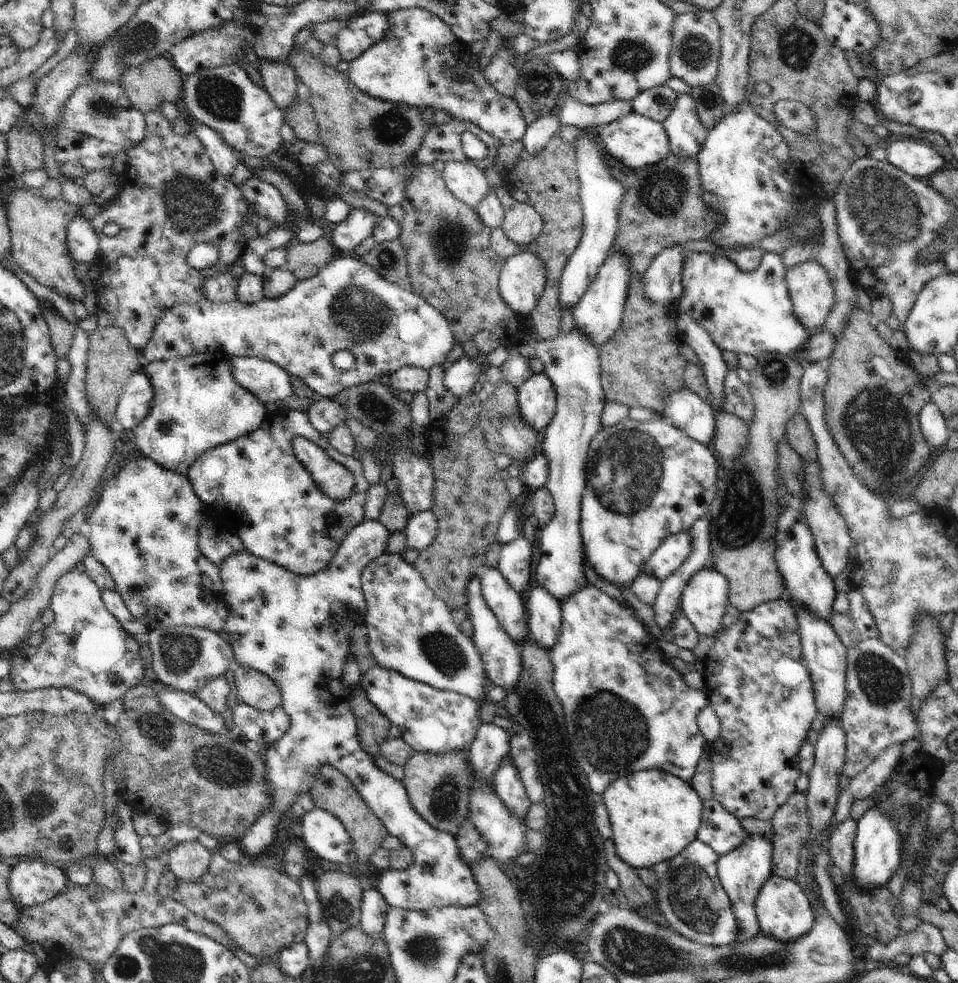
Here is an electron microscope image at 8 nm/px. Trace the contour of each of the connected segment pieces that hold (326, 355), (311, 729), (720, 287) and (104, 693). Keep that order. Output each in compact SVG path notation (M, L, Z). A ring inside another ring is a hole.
M353 254L337 255L336 258L329 264L326 264L316 276L309 280L299 281L292 290L288 290L287 294L284 294L281 298L266 299L262 298L258 304L242 304L242 302L212 302L212 300L202 299L196 303L177 303L172 308L163 311L163 315L160 316L160 321L156 324L152 336L148 340L146 347L140 351L143 362L152 363L153 361L168 361L175 359L187 358L193 355L211 353L216 357L223 356L248 356L257 357L260 359L270 360L274 364L278 364L281 368L284 368L291 376L300 378L306 386L314 392L318 398L335 398L342 390L352 386L358 386L364 382L372 382L376 378L380 379L382 374L392 375L394 372L400 370L404 366L414 366L422 368L423 370L430 370L432 366L446 365L446 359L448 354L454 348L456 344L456 338L452 334L452 328L448 324L448 320L444 318L444 314L440 314L438 308L434 308L432 304L428 304L424 298L416 296L414 292L404 290L398 284L388 282L377 274L370 266L364 264L358 257ZM338 350L347 350L356 359L354 367L350 370L340 370L332 364L332 356L338 352Z
M365 520L360 522L358 526L356 526L348 535L347 538L344 538L342 544L340 544L340 548L338 548L338 552L332 560L330 560L330 564L325 570L318 572L317 574L312 574L311 576L302 576L300 574L294 574L294 572L290 572L290 570L286 570L286 568L282 568L282 566L277 566L276 564L270 563L269 561L262 560L262 558L258 558L256 556L252 556L250 552L246 550L242 550L242 552L234 552L230 558L224 558L224 562L221 562L221 580L223 583L223 590L225 591L225 602L227 603L228 608L228 619L226 620L226 625L224 628L223 635L226 637L227 642L230 642L232 646L232 650L234 650L234 659L235 664L239 666L244 666L247 668L254 668L254 670L258 670L258 672L262 672L266 674L266 676L270 676L274 682L276 682L276 686L280 688L281 696L282 696L282 704L283 710L290 716L290 728L288 728L288 732L280 738L277 742L272 743L264 754L264 760L266 764L266 774L268 774L268 786L272 788L272 806L268 806L268 810L264 810L262 812L262 816L254 822L250 826L248 832L245 833L240 839L240 846L242 846L242 852L244 852L244 856L248 856L248 859L251 862L254 862L255 859L260 856L260 854L264 854L267 852L268 846L277 840L277 836L279 835L278 828L280 828L280 822L282 822L282 818L284 818L284 814L288 812L288 810L292 809L296 800L298 800L298 796L304 793L310 793L312 790L312 786L314 786L314 780L316 780L316 774L318 774L318 770L324 766L324 764L332 764L337 770L340 770L344 776L350 780L350 783L354 786L354 789L360 794L364 803L372 810L372 813L384 824L388 834L392 837L398 838L404 847L407 847L413 854L413 862L410 864L410 868L406 868L404 871L397 871L396 869L392 869L388 872L387 875L381 876L378 878L376 882L376 890L380 892L382 898L388 902L390 907L397 907L405 910L416 910L416 911L426 911L431 909L440 909L445 908L446 906L477 906L480 904L480 900L482 900L482 894L480 894L480 888L478 888L478 884L476 884L476 880L474 874L472 873L471 867L460 858L460 850L458 850L458 842L455 840L455 836L452 834L448 834L448 832L442 832L440 830L436 830L420 818L418 812L412 808L412 804L410 804L410 800L408 798L408 794L401 784L400 781L396 780L396 778L392 778L390 774L384 773L380 768L374 764L374 757L372 757L368 752L366 752L362 746L360 746L360 740L358 740L358 728L356 726L356 718L354 718L354 714L352 714L352 706L350 706L350 702L352 702L352 690L346 688L344 684L342 684L342 670L344 670L344 666L346 666L346 662L348 662L348 656L351 656L350 652L350 640L352 638L352 630L356 628L356 626L365 625L365 619L367 614L367 606L365 602L365 598L362 594L362 584L361 584L361 576L363 574L364 568L386 553L386 544L388 544L388 538L390 538L391 533L388 531L388 528L379 522L379 520Z
M766 250L760 267L754 272L742 272L724 253L691 252L683 259L682 296L675 306L692 316L700 326L704 326L704 330L710 334L712 342L720 348L720 351L726 350L736 355L746 354L756 358L758 354L766 354L766 352L796 358L813 332L806 330L792 312L793 304L785 282L786 274L787 270L783 266L780 254Z
M81 566L66 572L54 586L50 608L54 612L54 621L44 630L44 640L38 647L21 645L14 653L14 664L9 680L16 690L33 692L44 688L68 688L80 694L86 694L94 704L104 707L114 700L122 699L132 686L146 682L147 662L140 656L140 645L122 624L107 610L102 601L100 588L85 574Z

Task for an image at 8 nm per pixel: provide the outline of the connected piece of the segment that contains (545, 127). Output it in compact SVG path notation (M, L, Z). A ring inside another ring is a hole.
M550 112L546 116L540 116L534 120L530 126L527 126L524 142L523 158L536 156L546 147L546 144L558 133L560 128L560 118L557 112Z

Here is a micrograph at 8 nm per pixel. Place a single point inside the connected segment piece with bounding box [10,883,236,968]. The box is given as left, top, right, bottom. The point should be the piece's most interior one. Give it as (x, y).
(89, 922)

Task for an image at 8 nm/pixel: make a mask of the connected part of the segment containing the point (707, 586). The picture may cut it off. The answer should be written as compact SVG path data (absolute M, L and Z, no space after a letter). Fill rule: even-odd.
M704 567L686 584L679 609L700 635L718 637L722 633L727 606L728 580L713 567Z

